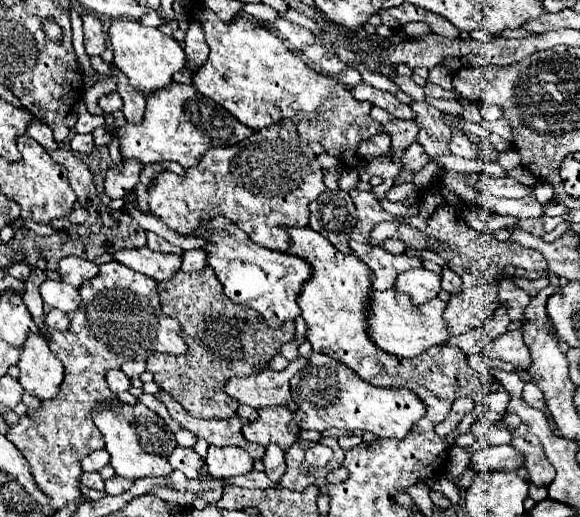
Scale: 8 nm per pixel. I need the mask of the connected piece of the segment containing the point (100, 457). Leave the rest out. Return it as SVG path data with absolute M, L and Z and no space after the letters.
M105 449L93 451L81 461L81 471L101 471L109 463L109 453Z

